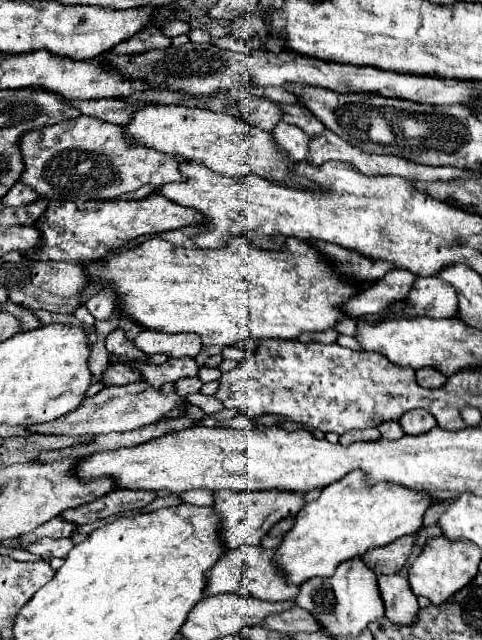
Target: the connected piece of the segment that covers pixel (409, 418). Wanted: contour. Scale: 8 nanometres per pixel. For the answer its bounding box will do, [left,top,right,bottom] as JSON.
[400,409,436,435]

